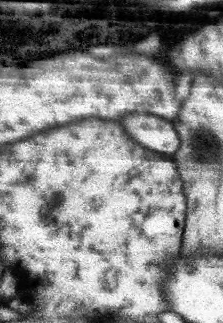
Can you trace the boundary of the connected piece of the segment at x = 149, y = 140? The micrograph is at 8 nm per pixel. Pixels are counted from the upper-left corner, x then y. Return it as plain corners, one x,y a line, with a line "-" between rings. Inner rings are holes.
133,112
125,115
121,123
125,130
147,149
167,155
176,155
181,149
181,136
171,120
158,115

